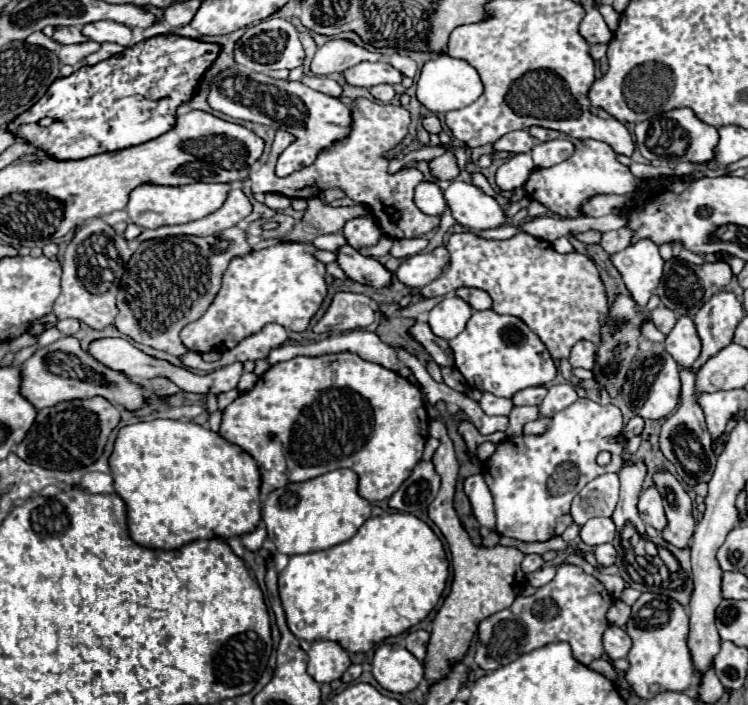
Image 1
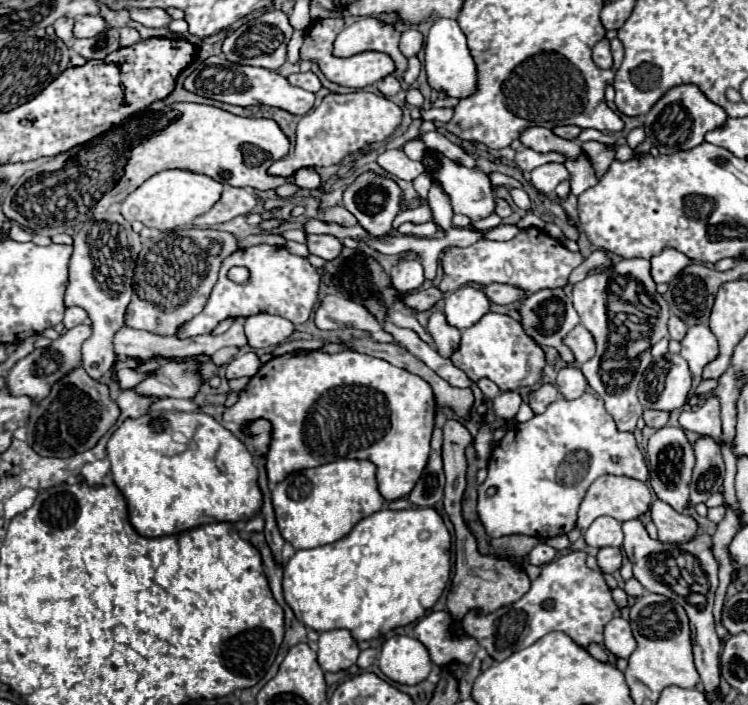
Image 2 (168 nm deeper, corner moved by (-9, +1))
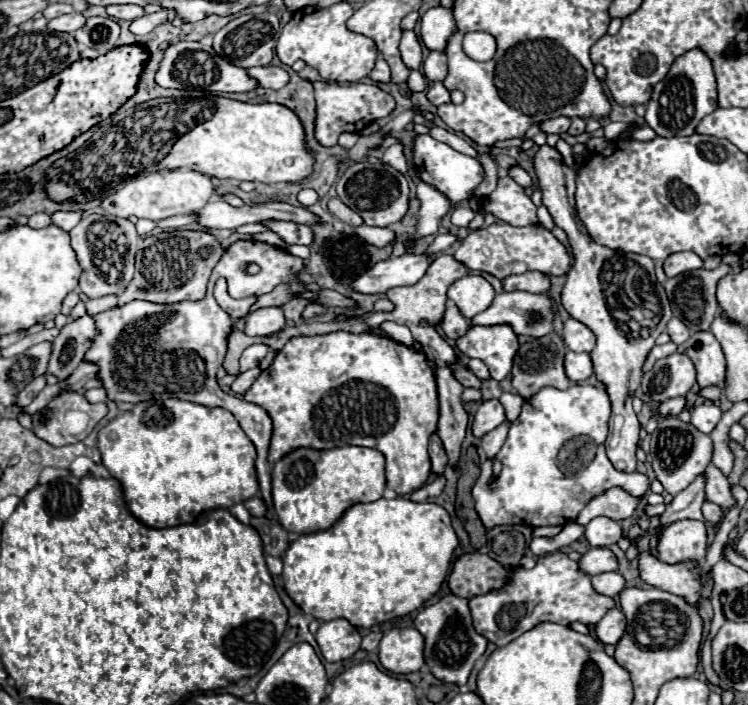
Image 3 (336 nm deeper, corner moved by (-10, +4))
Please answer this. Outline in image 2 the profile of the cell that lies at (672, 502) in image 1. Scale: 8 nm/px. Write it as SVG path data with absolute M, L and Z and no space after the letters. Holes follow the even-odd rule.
M662 427L658 429L650 441L648 441L648 459L650 459L650 483L654 493L660 497L660 501L672 505L678 513L686 511L686 501L688 501L688 487L690 487L690 477L694 469L694 449L692 443L688 441L684 429L680 427Z

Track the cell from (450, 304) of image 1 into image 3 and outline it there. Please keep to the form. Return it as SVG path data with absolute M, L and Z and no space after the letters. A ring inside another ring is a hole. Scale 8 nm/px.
M463 276L459 278L447 292L447 296L457 304L459 312L471 320L471 316L477 316L483 312L495 298L495 290L491 284L481 276Z

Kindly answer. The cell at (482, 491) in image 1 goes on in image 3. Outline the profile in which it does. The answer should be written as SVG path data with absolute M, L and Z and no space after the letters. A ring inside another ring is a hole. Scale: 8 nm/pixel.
M505 420L503 424L499 424L497 428L493 428L491 432L487 432L487 434L481 438L481 448L483 452L485 452L485 459L491 460L491 458L499 452L499 448L505 444L509 426L511 426L511 424Z

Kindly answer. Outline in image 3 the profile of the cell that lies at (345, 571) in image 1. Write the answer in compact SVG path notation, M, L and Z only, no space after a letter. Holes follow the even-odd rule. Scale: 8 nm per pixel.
M379 498L375 502L369 502L369 504L357 504L357 506L351 506L343 518L329 530L323 530L323 532L315 532L315 534L305 534L305 536L299 536L295 542L289 544L285 556L283 556L283 584L285 584L285 592L289 594L289 598L293 598L293 602L307 614L307 616L313 616L321 622L329 622L329 620L337 620L337 618L345 618L349 624L353 624L355 628L373 628L381 622L387 622L387 620L393 620L393 618L399 618L399 616L407 616L409 612L421 608L431 596L435 596L447 576L447 570L449 570L449 564L451 564L451 556L453 556L453 550L457 548L457 536L451 528L451 518L449 514L437 506L437 504L431 504L431 502L423 502L423 504L417 504L417 502L411 502L407 498L393 498L393 500L387 500L387 498Z

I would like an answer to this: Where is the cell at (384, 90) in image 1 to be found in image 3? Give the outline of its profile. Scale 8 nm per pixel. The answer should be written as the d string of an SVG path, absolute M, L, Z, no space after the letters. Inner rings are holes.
M383 56L377 58L377 64L373 68L373 72L369 74L369 78L373 82L381 82L381 84L389 84L391 82L391 68L387 66L387 62L383 60Z

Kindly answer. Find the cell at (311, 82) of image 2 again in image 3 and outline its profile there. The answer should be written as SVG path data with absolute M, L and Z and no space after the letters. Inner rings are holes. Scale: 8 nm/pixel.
M277 66L249 68L249 76L257 78L263 88L273 88L273 90L279 90L279 88L287 86L287 82L289 82L289 74L283 68L277 68Z

